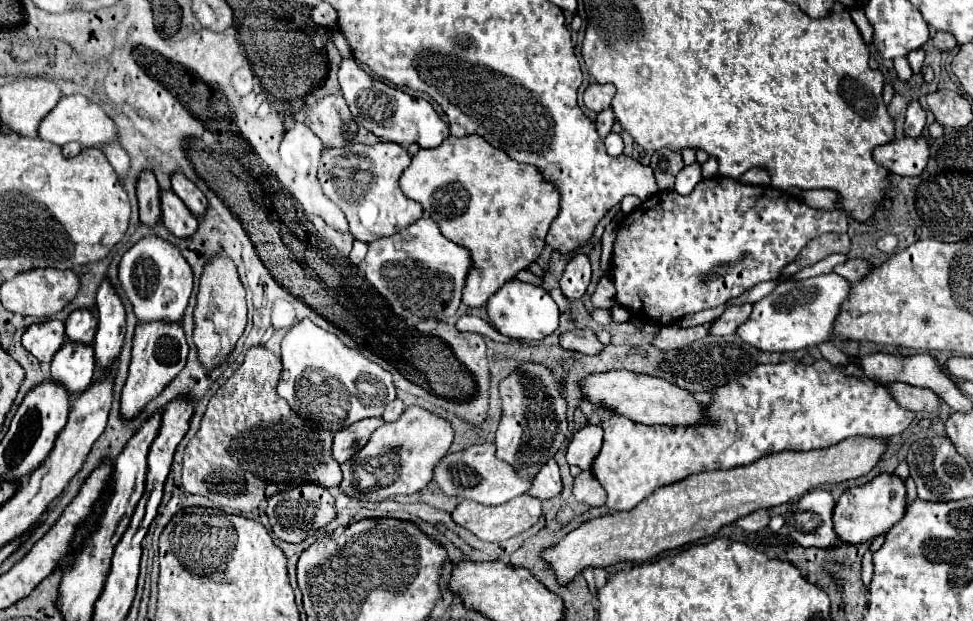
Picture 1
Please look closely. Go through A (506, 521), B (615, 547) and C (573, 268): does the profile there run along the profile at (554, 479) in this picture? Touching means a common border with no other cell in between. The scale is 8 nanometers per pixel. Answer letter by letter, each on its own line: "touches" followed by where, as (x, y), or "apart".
A: touches (535, 496)
B: apart
C: apart

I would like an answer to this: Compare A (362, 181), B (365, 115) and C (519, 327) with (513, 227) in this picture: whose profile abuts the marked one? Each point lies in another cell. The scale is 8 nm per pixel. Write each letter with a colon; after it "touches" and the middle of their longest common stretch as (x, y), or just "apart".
A: touches (404, 193)
B: touches (436, 146)
C: touches (498, 290)

